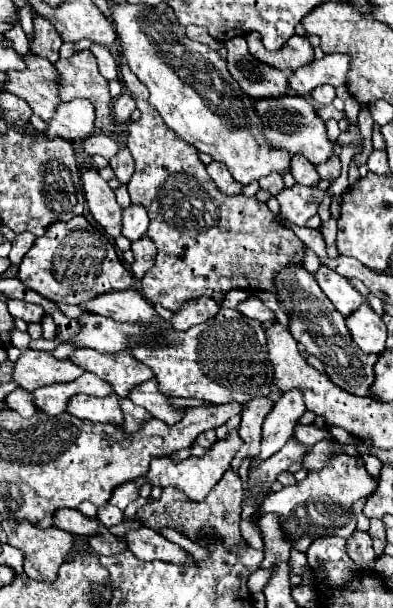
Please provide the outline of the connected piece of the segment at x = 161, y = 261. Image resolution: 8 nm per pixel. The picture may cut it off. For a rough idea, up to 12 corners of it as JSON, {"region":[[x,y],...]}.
{"region":[[141,110],[131,204],[155,264],[143,296],[173,312],[231,288],[275,294],[303,242],[265,202],[219,194],[199,150]]}

